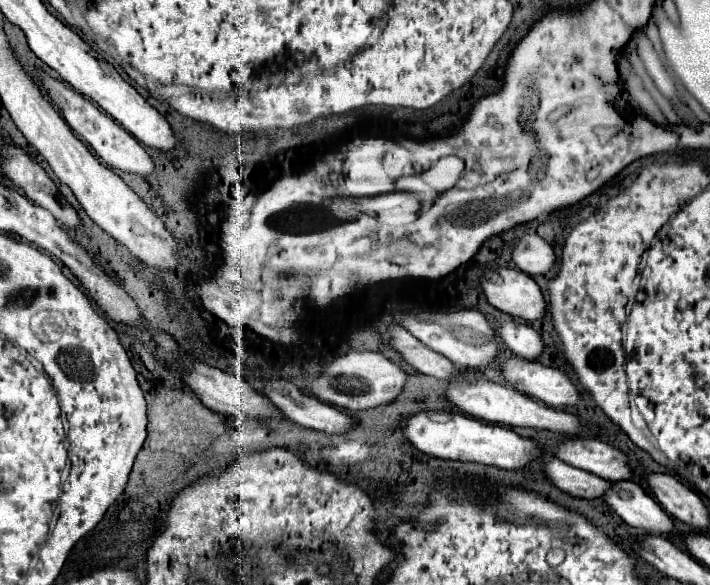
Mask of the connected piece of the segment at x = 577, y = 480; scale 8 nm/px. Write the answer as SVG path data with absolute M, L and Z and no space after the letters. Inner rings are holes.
M554 456L544 462L542 472L554 486L578 498L598 498L604 494L604 488L610 486L608 480L586 470L574 468Z

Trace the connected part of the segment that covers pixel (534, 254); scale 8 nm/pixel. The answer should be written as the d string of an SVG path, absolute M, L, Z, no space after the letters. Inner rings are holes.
M528 232L516 242L512 250L512 260L522 272L536 276L536 274L546 274L554 266L556 256L552 246L544 238Z

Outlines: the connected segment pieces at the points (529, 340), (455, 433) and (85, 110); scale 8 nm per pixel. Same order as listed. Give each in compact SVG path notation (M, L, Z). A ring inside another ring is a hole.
M500 320L496 326L496 336L518 356L536 358L542 352L540 334L528 324L520 324L514 320Z
M418 412L404 422L404 438L418 448L420 452L434 456L434 458L444 458L444 460L460 460L460 462L480 462L488 466L498 466L506 470L516 470L522 468L524 464L532 462L534 458L540 456L540 450L536 448L536 442L518 436L516 432L480 422L470 416L462 416L456 412Z
M38 70L38 76L40 76L42 88L46 90L48 98L52 100L52 104L60 110L62 118L66 120L66 124L74 130L76 136L80 136L86 144L90 144L94 148L94 152L100 156L100 160L104 160L104 164L108 164L108 166L112 166L116 170L122 170L122 172L138 174L138 176L152 176L156 172L156 166L154 166L150 154L114 118L110 118L106 112L98 110L88 98L84 98L80 92L72 90L64 80L52 78L44 70Z

